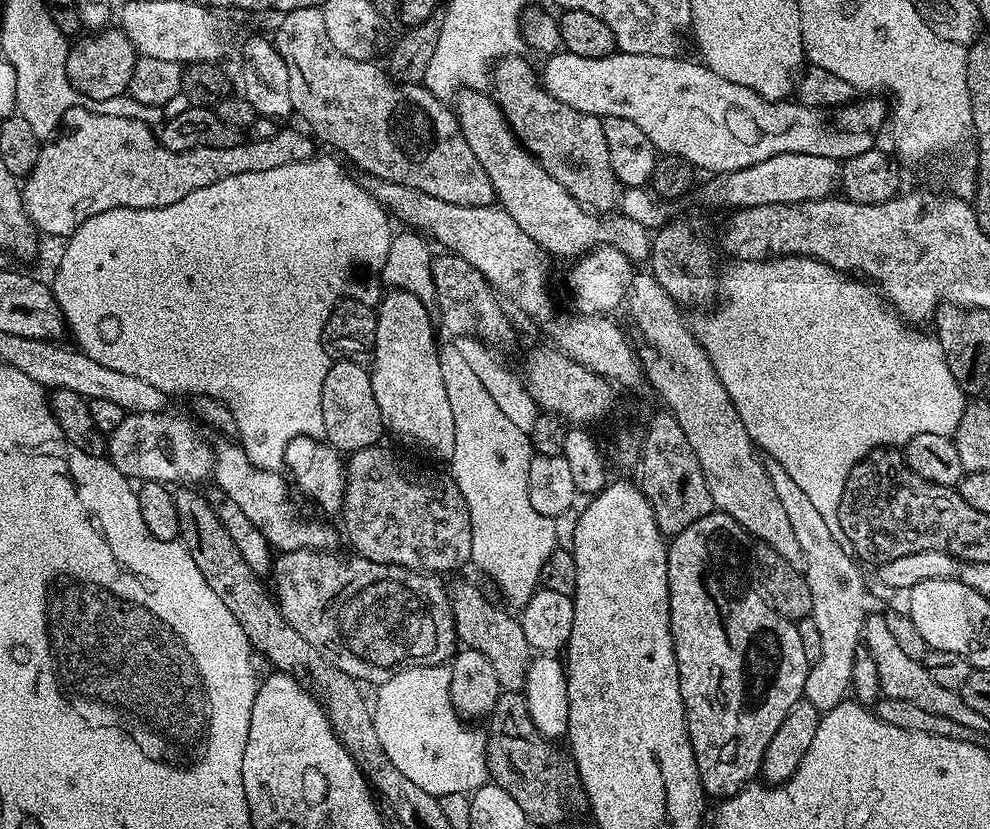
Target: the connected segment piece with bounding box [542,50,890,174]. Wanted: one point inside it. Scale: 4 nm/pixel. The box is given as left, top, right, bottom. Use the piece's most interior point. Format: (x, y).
(686, 110)

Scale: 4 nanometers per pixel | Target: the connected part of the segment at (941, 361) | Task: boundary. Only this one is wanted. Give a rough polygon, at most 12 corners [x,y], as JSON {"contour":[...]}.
{"contour":[[808,256],[733,263],[690,329],[831,521],[857,464],[951,436],[935,335]]}

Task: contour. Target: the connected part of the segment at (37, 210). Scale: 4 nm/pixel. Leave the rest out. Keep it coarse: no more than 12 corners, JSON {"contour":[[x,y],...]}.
{"contour":[[66,110],[23,181],[45,237],[314,156],[284,128],[166,150],[140,120]]}

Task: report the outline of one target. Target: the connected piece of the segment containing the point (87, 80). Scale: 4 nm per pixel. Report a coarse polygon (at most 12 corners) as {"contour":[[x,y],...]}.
{"contour":[[116,26],[69,47],[66,78],[83,99],[127,93],[138,59]]}

